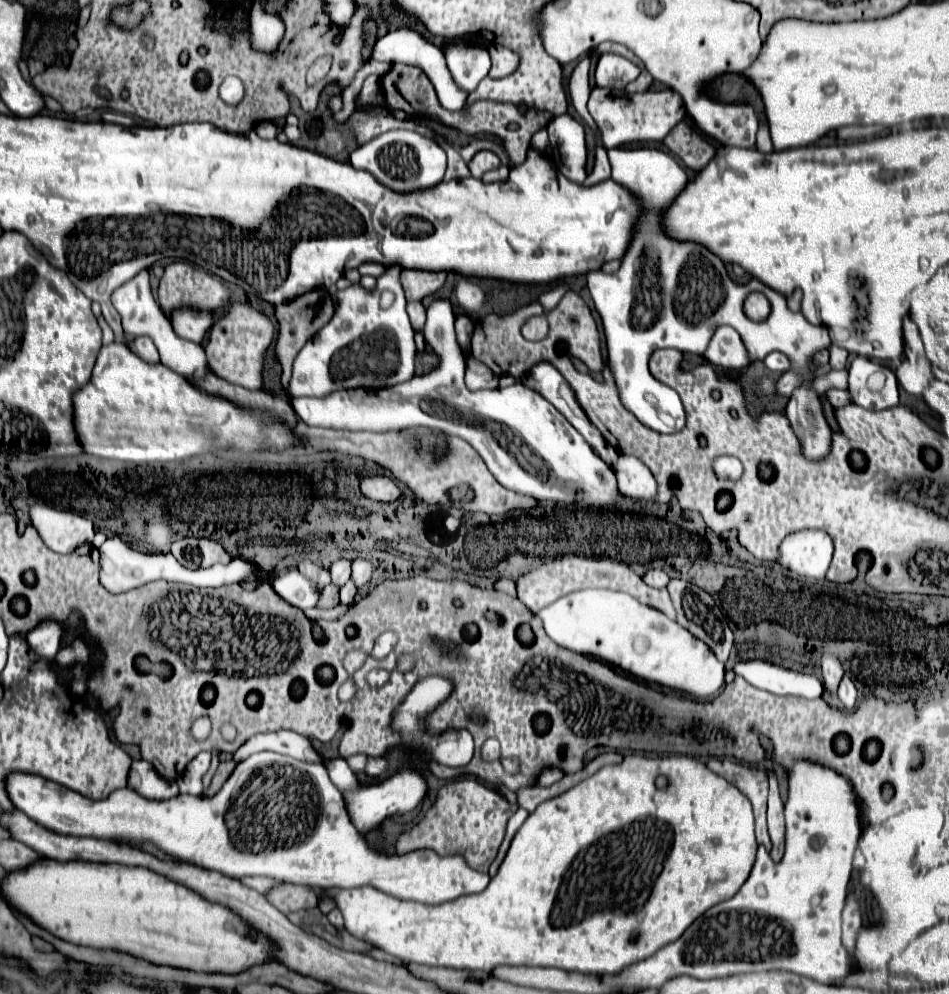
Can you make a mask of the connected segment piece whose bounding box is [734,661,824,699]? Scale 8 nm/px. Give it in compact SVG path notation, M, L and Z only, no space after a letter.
M744 661L734 667L734 673L744 677L758 689L766 689L776 695L798 695L804 699L822 697L822 681L812 675L802 675L766 661Z

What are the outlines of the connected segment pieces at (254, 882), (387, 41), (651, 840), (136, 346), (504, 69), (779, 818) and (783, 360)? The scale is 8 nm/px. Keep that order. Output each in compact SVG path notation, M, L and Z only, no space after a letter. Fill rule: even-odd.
M244 877L242 883L246 883L248 887L256 889L258 893L266 893L270 887L276 885L276 881L274 879L268 879L268 877Z
M402 27L402 29L396 29L396 33L394 31L386 33L382 37L382 41L376 41L374 57L380 59L380 61L388 61L388 63L404 63L404 65L410 65L410 67L420 67L428 75L428 79L432 81L432 85L436 89L436 95L438 95L438 101L444 109L460 111L464 107L464 91L460 91L458 85L454 83L454 79L450 77L444 53L436 45L426 41L422 35L418 35L416 31L412 31L408 27Z
M626 753L624 761L618 765L606 765L596 771L592 777L584 779L576 787L568 789L566 793L548 799L536 807L534 813L526 819L526 823L518 829L504 863L500 865L496 877L492 877L490 885L476 895L458 897L450 903L442 905L422 905L416 901L402 901L392 895L386 895L374 887L360 887L360 889L328 889L326 895L336 897L336 905L344 915L344 923L350 935L372 941L376 947L384 949L386 953L432 967L454 967L454 969L478 969L478 971L492 971L496 965L530 965L530 967L558 967L564 971L578 971L578 973L620 973L624 967L638 963L650 955L654 955L660 947L678 939L694 919L698 919L704 911L714 907L720 901L730 899L742 883L748 879L750 869L756 857L756 837L754 837L754 815L752 805L726 779L710 771L702 761L688 757L688 755L672 755L672 757L646 757L636 753ZM656 775L666 775L670 779L666 789L654 787Z
M138 337L138 339L130 345L130 349L132 349L138 357L142 357L144 361L148 361L148 363L158 363L158 361L160 361L158 351L156 351L154 343L150 341L150 337Z
M490 45L490 57L492 57L492 69L490 69L490 77L504 77L510 75L516 65L518 65L518 57L514 53L510 53L510 49L504 49L500 45Z
M774 771L769 773L768 781L768 832L772 837L772 859L780 861L784 855L784 803L778 793Z
M772 351L770 355L766 355L764 363L766 363L766 367L768 367L770 371L780 371L780 373L792 371L792 367L790 367L790 359L788 359L786 355L782 355L780 351Z

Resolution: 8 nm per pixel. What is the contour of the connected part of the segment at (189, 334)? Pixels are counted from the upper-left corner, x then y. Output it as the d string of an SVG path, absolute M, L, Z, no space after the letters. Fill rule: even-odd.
M178 307L170 313L170 325L174 333L182 339L200 343L206 335L206 331L214 323L214 313L204 309L192 309L192 307Z

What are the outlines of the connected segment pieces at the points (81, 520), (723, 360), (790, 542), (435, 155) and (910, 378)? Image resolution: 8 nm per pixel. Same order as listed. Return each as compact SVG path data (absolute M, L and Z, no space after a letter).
M34 503L30 507L32 525L38 529L42 541L56 553L72 553L84 543L92 543L94 525L90 519L52 509L44 503Z
M726 325L716 329L716 333L708 345L708 351L706 351L706 359L712 365L728 369L728 371L740 371L750 365L750 355L746 351L738 331L732 327L726 327Z
M800 529L784 537L778 547L776 563L784 569L824 581L832 559L832 539L822 529Z
M392 129L392 131L386 131L366 143L362 143L358 149L354 149L350 153L350 163L358 169L370 171L382 185L386 185L394 191L406 193L406 191L438 185L444 179L446 153L436 141L424 137L416 131Z
M908 357L906 363L902 363L896 369L896 379L898 385L910 393L910 395L920 395L922 389L926 387L926 383L932 379L932 371L930 371L930 363L928 359L918 359L918 357Z

